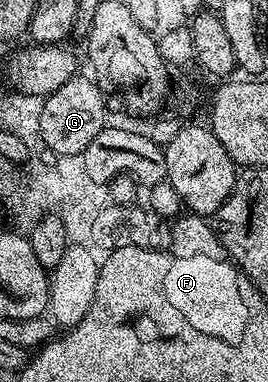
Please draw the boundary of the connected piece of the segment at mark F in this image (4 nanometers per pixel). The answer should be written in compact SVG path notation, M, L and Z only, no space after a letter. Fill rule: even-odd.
M165 250L162 258L168 262L165 278L162 278L162 292L165 302L173 304L191 324L197 324L209 332L235 336L245 324L245 306L239 298L238 283L240 271L228 259L211 256L175 257L171 250Z

